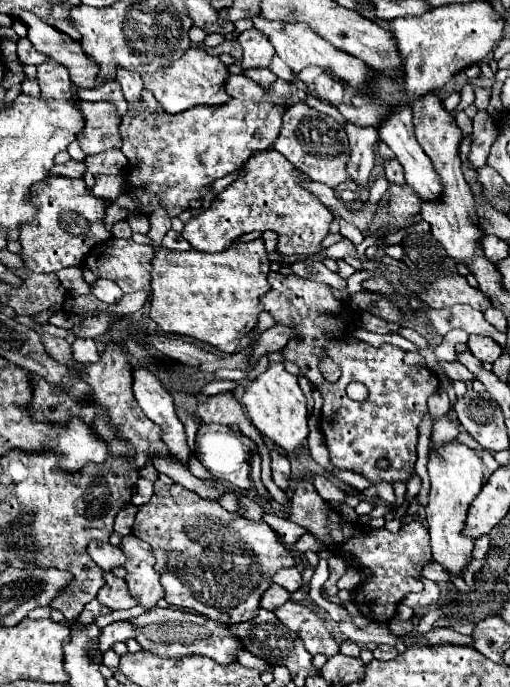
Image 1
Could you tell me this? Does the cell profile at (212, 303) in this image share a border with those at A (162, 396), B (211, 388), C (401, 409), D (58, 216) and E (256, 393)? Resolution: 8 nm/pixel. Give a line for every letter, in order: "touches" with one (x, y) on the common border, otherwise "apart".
A: apart
B: apart
C: touches (267, 292)
D: apart
E: apart

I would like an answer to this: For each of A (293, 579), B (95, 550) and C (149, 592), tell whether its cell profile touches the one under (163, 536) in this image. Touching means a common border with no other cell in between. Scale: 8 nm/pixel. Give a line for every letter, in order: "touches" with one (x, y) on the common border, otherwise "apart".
A: touches (282, 569)
B: apart
C: touches (154, 563)

